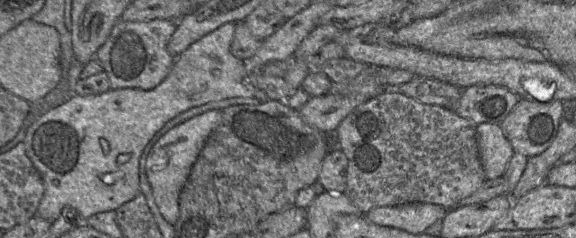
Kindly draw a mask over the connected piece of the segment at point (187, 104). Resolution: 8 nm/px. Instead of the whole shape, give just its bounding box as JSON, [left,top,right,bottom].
[24,23,256,222]

